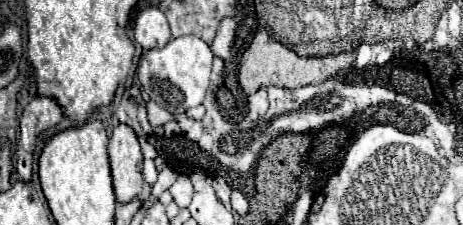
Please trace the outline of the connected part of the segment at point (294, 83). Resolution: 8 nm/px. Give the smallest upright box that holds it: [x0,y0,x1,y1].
[239,28,355,94]

